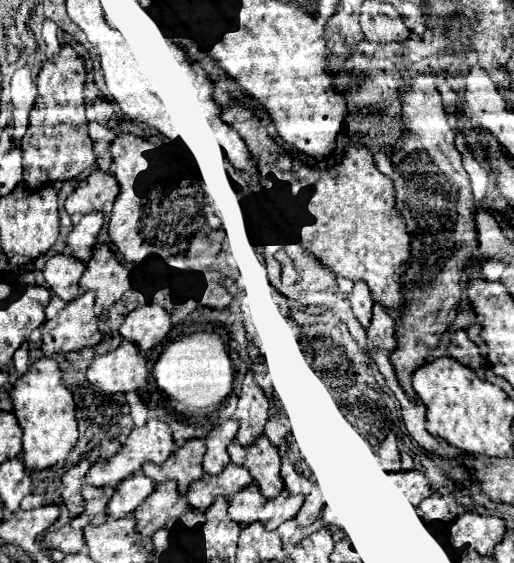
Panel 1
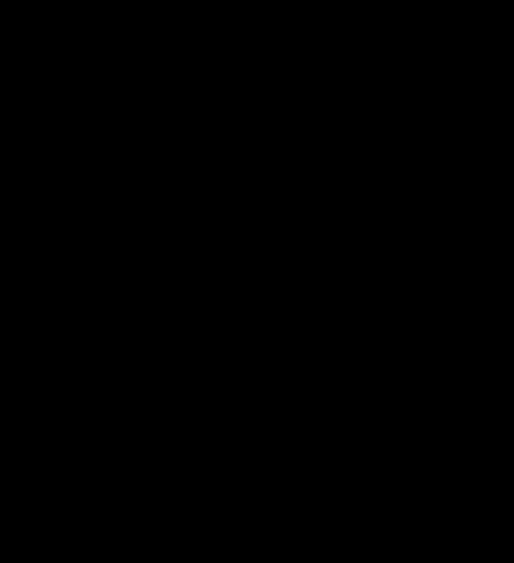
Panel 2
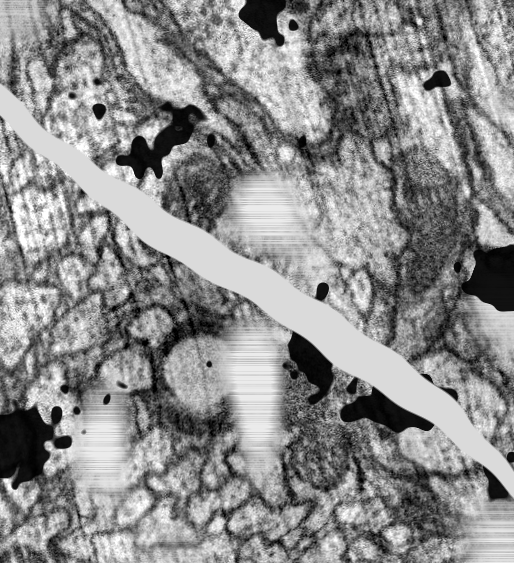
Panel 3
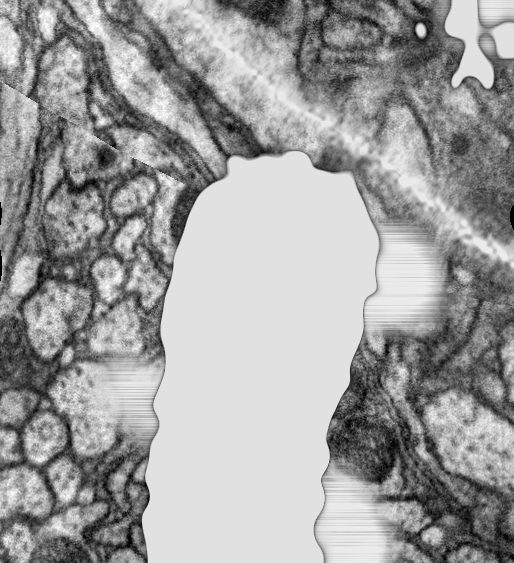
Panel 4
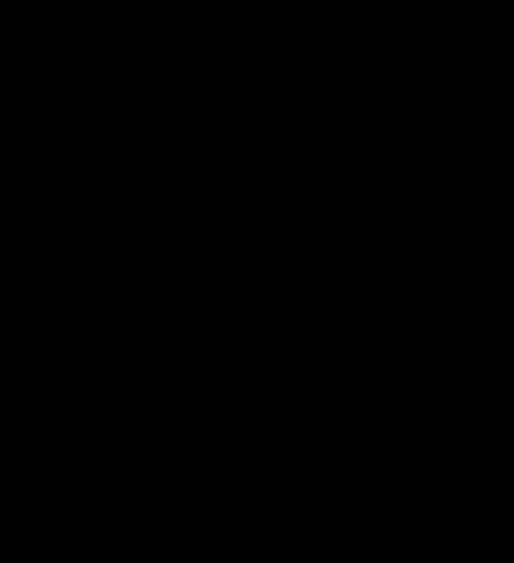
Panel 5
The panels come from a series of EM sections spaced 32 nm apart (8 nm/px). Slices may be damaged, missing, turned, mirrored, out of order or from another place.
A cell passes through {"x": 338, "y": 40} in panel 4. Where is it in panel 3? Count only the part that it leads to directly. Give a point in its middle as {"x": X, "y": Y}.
{"x": 373, "y": 15}

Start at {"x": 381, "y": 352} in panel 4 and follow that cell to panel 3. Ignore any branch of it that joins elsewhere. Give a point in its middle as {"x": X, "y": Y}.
{"x": 363, "y": 288}

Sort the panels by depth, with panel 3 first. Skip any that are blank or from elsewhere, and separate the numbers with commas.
3, 1, 4

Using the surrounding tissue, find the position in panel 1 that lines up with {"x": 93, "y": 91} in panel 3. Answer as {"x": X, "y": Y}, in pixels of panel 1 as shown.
{"x": 73, "y": 108}

